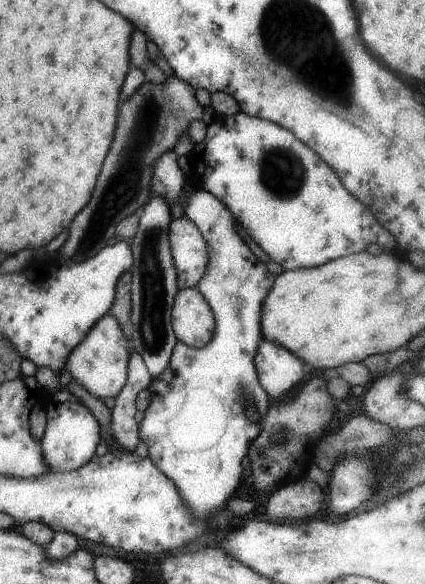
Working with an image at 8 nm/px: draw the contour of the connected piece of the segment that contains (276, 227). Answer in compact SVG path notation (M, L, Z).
M243 112L215 115L206 126L204 139L194 144L186 157L192 165L194 187L222 201L256 245L264 249L272 261L286 269L316 267L336 257L364 251L370 243L376 243L384 249L396 247L394 237L390 237L388 230L378 225L366 205L356 201L346 191L338 175L290 131L270 121L262 121Z

